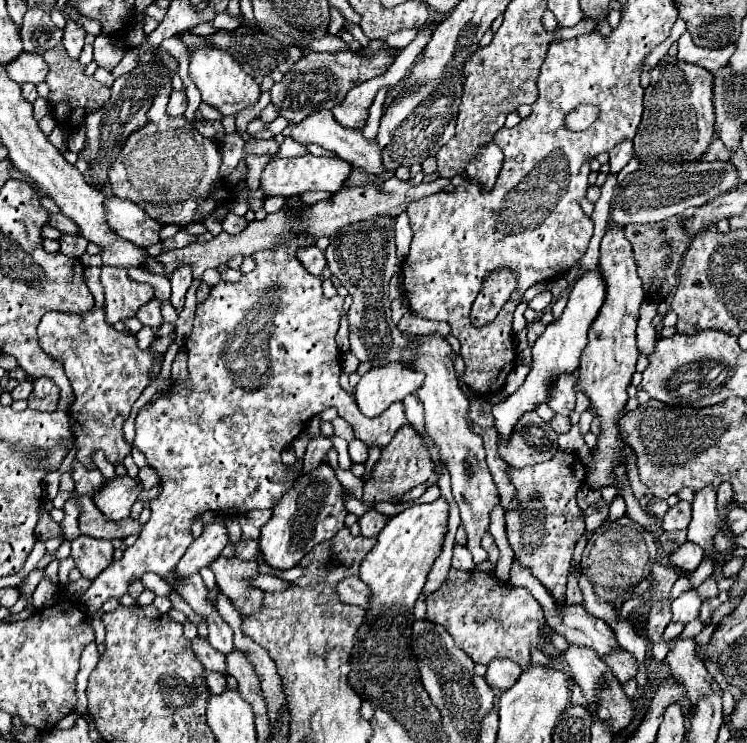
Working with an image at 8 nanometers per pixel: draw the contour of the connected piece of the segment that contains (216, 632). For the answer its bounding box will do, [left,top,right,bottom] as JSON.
[209,615,235,655]

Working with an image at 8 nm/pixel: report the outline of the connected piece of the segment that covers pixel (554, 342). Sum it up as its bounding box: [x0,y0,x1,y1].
[465,269,605,437]

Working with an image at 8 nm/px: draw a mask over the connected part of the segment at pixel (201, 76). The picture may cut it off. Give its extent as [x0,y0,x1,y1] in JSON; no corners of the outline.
[183,33,261,117]

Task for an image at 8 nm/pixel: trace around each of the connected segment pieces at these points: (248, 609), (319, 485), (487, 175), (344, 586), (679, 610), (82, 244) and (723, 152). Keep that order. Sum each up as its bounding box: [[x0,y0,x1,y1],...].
[[211,557,265,615],[259,463,347,571],[465,143,503,191],[337,577,365,609],[671,591,701,623],[59,233,89,259],[699,133,731,161]]

